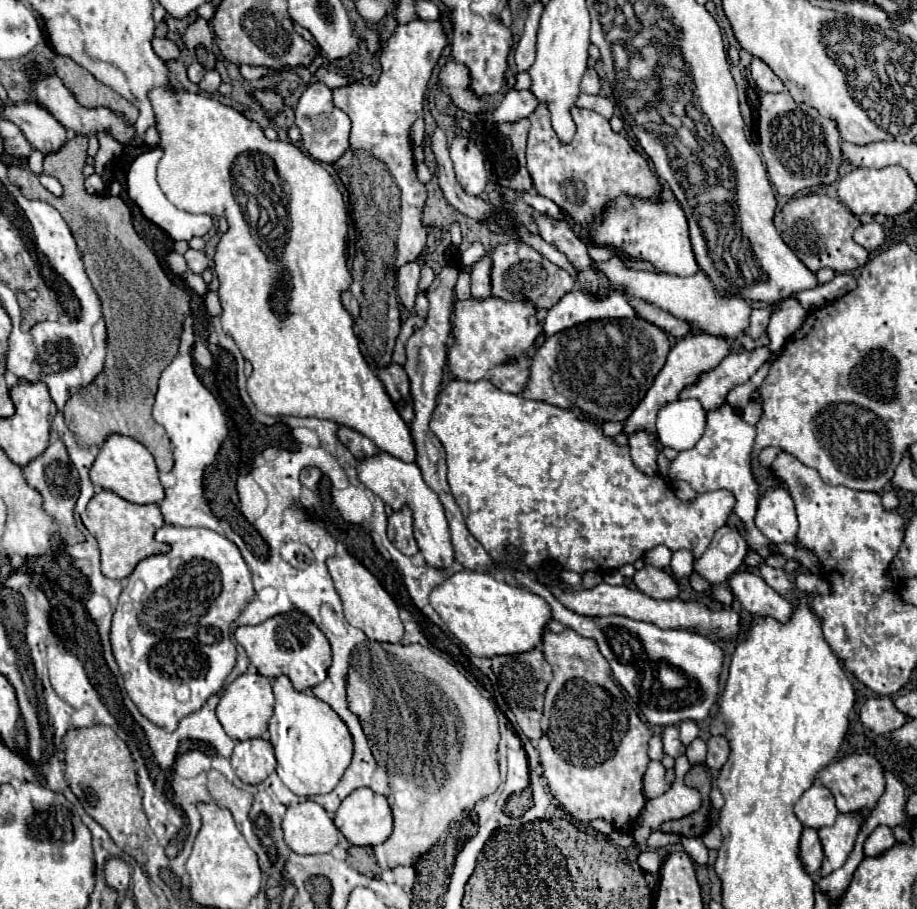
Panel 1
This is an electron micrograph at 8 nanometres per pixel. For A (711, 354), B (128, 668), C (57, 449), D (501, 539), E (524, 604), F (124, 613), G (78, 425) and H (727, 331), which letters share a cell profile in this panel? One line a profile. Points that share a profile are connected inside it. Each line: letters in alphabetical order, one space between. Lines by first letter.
A
B F
C
D
E
G
H

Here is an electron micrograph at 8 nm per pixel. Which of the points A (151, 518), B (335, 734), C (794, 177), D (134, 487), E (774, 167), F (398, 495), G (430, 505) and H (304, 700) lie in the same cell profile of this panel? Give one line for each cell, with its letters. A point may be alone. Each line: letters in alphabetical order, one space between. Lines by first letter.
A
B H
C E
D
F G

